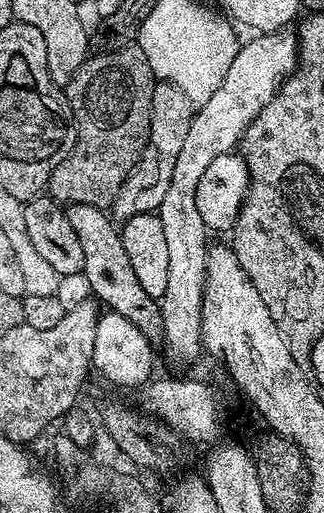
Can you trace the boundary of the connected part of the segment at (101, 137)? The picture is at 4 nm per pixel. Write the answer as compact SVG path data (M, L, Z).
M135 43L124 45L127 45L124 49L111 49L96 57L95 54L88 56L87 62L73 75L71 84L66 86L65 96L75 127L75 146L65 159L61 159L61 163L57 163L57 167L53 167L46 187L46 192L60 203L89 203L89 207L106 210L117 199L121 183L125 183L129 171L133 171L145 151L151 130L151 108L157 78L149 67L149 59L145 59L145 51Z

